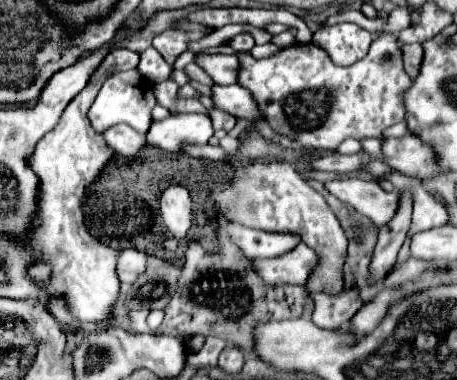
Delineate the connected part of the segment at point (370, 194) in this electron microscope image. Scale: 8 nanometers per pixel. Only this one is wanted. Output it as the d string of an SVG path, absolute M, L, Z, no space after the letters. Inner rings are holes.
M344 178L328 180L324 188L344 204L354 206L356 212L370 218L376 226L384 226L396 212L398 192L384 192L378 182Z

